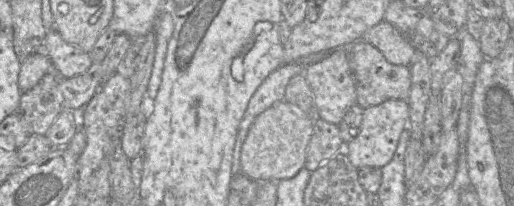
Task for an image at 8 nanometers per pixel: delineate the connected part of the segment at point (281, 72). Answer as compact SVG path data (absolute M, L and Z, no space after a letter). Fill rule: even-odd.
M295 62L283 64L272 71L254 92L239 124L233 152L232 175L242 173L241 149L255 118L273 104L284 100L288 81L297 74L303 74L305 68L307 67L301 67Z

